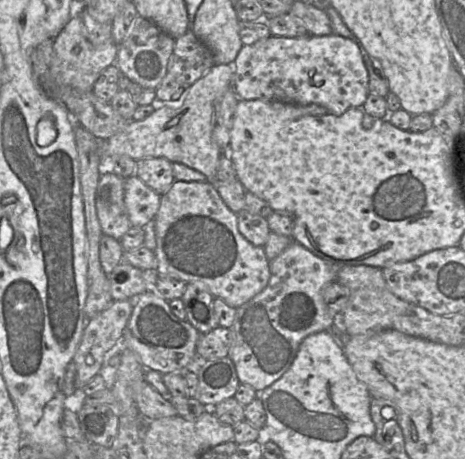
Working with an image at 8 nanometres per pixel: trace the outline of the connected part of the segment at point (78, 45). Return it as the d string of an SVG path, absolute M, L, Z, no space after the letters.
M71 16L65 27L54 39L50 77L58 84L67 85L83 92L92 92L100 74L116 62L118 45L113 41L94 46L84 36L78 16Z

